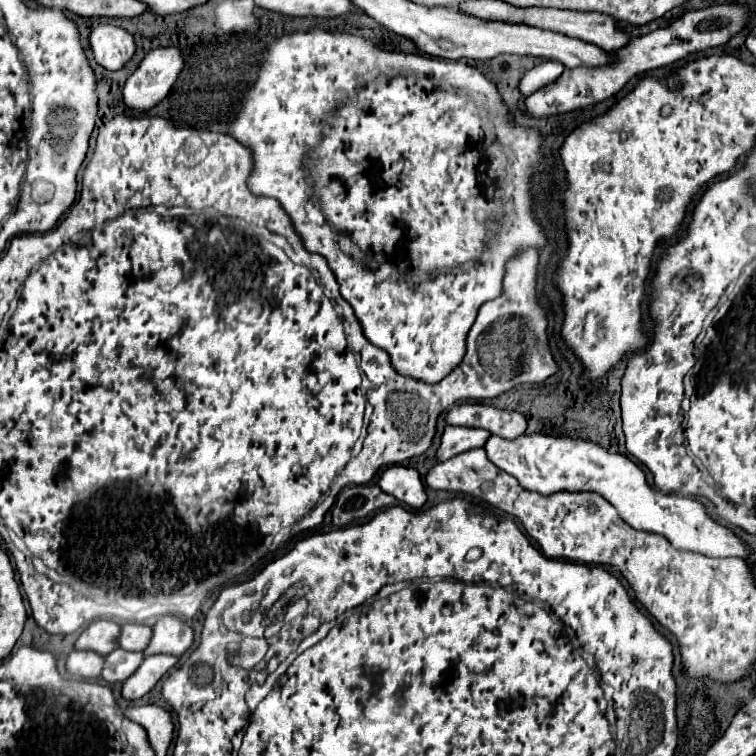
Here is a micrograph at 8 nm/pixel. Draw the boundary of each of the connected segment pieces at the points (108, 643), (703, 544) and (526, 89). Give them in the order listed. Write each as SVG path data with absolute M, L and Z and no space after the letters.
M94 620L76 640L76 650L92 650L100 656L106 656L110 650L118 648L120 624L112 620Z
M522 434L516 440L504 440L500 436L490 436L484 444L488 460L500 470L508 472L526 490L538 494L556 494L560 490L568 492L596 492L604 496L620 514L620 518L644 532L664 536L678 550L692 550L714 558L738 556L746 558L746 544L736 538L728 528L716 524L704 510L704 506L692 498L678 494L664 494L650 488L644 472L624 454L612 454L594 442L574 440L574 438L554 438L544 434Z
M542 62L534 68L530 68L528 72L524 72L524 76L518 82L518 90L522 96L530 96L536 90L552 84L560 74L562 74L564 66L560 62Z

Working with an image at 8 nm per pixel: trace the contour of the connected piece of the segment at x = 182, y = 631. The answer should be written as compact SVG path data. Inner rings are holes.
M164 616L152 626L152 638L142 652L144 656L152 654L170 654L170 656L182 656L194 640L192 628L176 616Z

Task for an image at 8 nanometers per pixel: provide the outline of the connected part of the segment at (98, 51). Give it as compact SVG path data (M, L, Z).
M112 24L96 26L88 36L94 60L104 66L106 70L122 68L134 54L136 46L132 36Z

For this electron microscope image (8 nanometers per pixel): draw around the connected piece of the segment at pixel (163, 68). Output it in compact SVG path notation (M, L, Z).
M176 46L156 48L144 56L132 76L126 80L122 96L130 110L146 112L162 100L182 70L184 60Z

